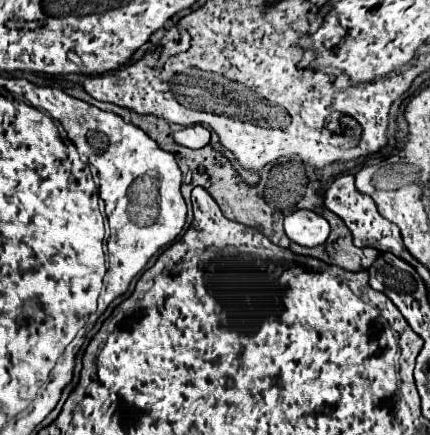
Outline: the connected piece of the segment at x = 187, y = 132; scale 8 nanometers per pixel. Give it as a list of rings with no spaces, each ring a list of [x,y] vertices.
[[[191,125],[179,129],[175,135],[175,143],[189,147],[189,149],[201,149],[209,143],[209,131],[203,125]]]

